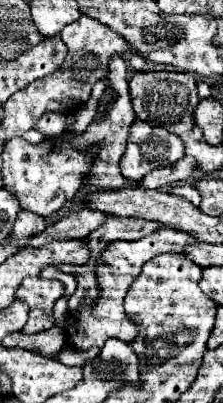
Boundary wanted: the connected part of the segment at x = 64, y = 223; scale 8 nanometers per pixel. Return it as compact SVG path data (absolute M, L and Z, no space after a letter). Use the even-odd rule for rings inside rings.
M86 207L86 209L80 209L78 213L72 213L58 220L58 223L54 223L50 229L54 229L54 233L60 239L84 239L92 231L96 231L106 221L106 217L108 217L106 213Z

